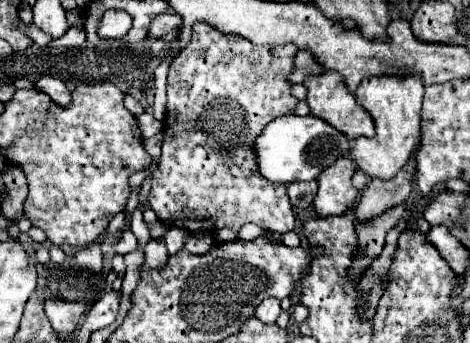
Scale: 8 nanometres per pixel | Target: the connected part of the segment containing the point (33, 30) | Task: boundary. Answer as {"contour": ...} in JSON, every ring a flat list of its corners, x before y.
{"contour":[[22,23,22,29,28,33,28,37,32,39,32,43,36,43,36,45,48,45,52,41,52,37,44,35,36,25,24,25]]}

